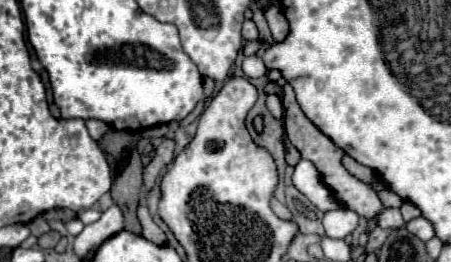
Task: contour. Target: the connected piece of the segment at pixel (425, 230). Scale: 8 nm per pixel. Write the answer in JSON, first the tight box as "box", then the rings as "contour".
{"box":[407,217,435,239],"contour":[[[417,217],[417,219],[411,219],[407,223],[407,229],[419,237],[419,239],[431,239],[435,235],[435,229],[433,229],[433,223],[427,221],[425,217]]]}

